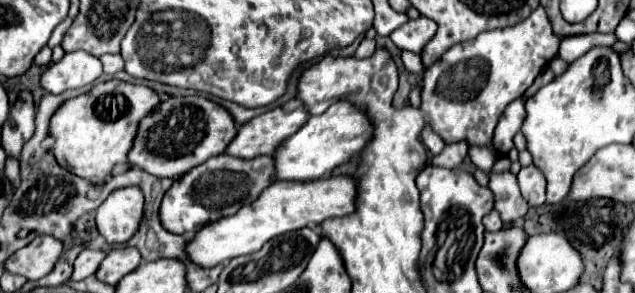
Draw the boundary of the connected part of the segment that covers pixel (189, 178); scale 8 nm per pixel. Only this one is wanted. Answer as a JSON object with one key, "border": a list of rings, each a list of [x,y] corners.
{"border":[[[230,154],[214,156],[172,184],[160,204],[160,220],[164,222],[164,228],[174,234],[198,232],[206,224],[212,224],[224,216],[232,216],[242,206],[252,204],[268,186],[274,184],[274,180],[276,166],[272,156],[256,156],[250,160]]]}

